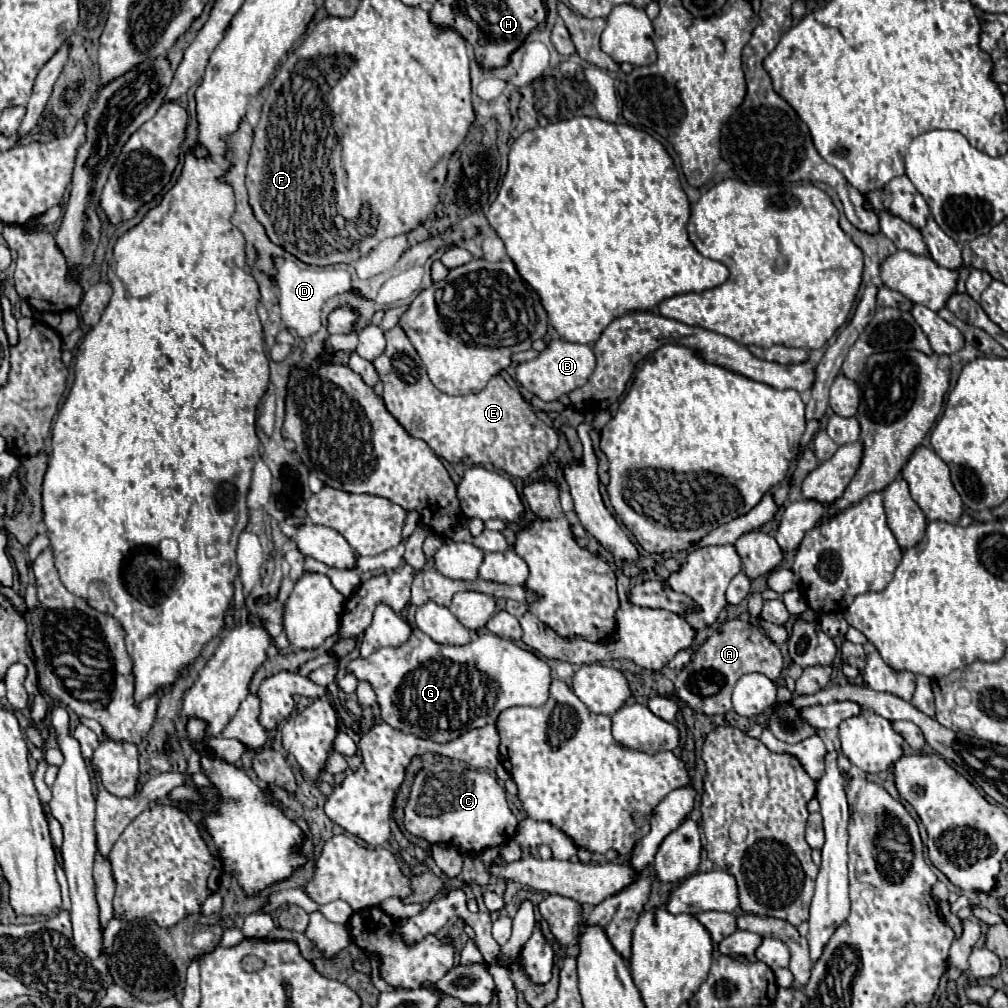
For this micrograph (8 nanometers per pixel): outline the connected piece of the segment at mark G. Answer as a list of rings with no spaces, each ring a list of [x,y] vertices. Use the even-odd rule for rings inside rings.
[[[414,629],[410,641],[398,649],[384,647],[372,653],[372,657],[368,657],[366,661],[356,659],[348,663],[348,671],[354,673],[358,679],[366,679],[372,685],[382,711],[382,721],[404,733],[432,737],[434,741],[452,741],[468,729],[494,723],[498,715],[508,707],[544,705],[548,701],[552,681],[548,663],[532,651],[518,647],[510,639],[486,633],[474,637],[474,641],[468,645],[440,645],[424,635],[420,629]]]

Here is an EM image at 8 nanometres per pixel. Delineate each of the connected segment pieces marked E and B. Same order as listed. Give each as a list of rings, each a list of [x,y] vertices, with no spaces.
[[[400,325],[384,331],[384,337],[386,349],[372,361],[372,365],[384,385],[382,401],[386,409],[408,435],[426,441],[428,447],[448,463],[490,463],[510,477],[524,479],[542,467],[556,451],[556,429],[542,423],[520,391],[512,389],[500,375],[492,377],[480,393],[450,397],[432,385],[424,363]]]
[[[552,339],[548,343],[546,351],[542,351],[536,359],[520,363],[516,367],[516,381],[524,389],[528,389],[536,397],[540,397],[542,401],[556,401],[562,395],[568,395],[574,389],[584,387],[588,377],[592,375],[594,367],[596,367],[596,359],[594,359],[594,353],[588,345],[570,343],[570,341],[562,341],[562,339]]]

